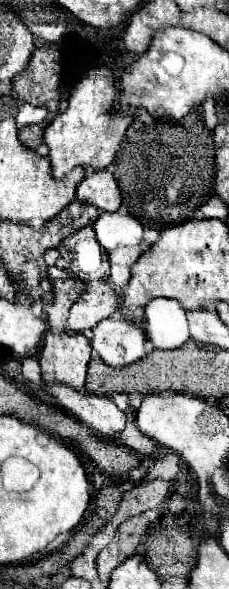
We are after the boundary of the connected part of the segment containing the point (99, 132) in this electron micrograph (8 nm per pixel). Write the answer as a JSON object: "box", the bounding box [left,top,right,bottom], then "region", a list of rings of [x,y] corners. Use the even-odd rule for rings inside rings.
{"box":[45,65,133,179],"region":[[[105,65],[89,67],[85,79],[81,79],[73,87],[67,109],[59,113],[45,129],[51,173],[55,179],[61,179],[75,167],[91,167],[93,171],[101,171],[115,161],[123,135],[133,121],[131,117],[117,117],[115,113],[111,113],[117,95],[119,89],[113,83],[111,69]]]}

